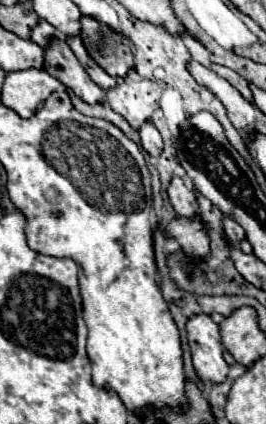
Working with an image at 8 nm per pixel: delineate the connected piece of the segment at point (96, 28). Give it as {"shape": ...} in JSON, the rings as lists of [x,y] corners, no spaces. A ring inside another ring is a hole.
{"shape":[[[81,18],[81,40],[89,52],[89,56],[115,78],[123,78],[133,66],[131,42],[119,32],[111,30],[107,24],[97,22],[95,18]]]}

